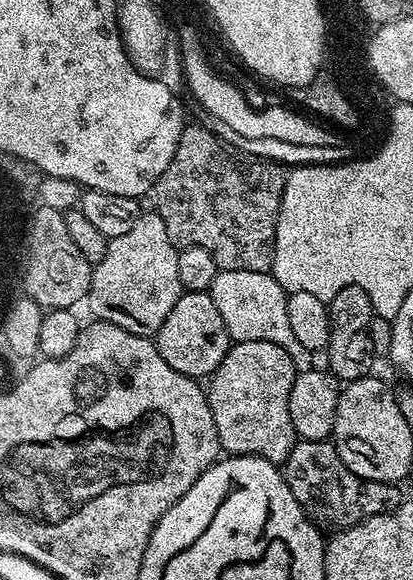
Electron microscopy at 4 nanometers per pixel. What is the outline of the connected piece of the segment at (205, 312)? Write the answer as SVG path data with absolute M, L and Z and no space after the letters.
M207 291L183 292L177 299L173 311L169 311L169 319L161 323L153 340L159 348L161 359L165 359L165 363L169 363L173 371L196 379L210 378L233 344L231 336L227 334L225 319L221 319L217 306Z

